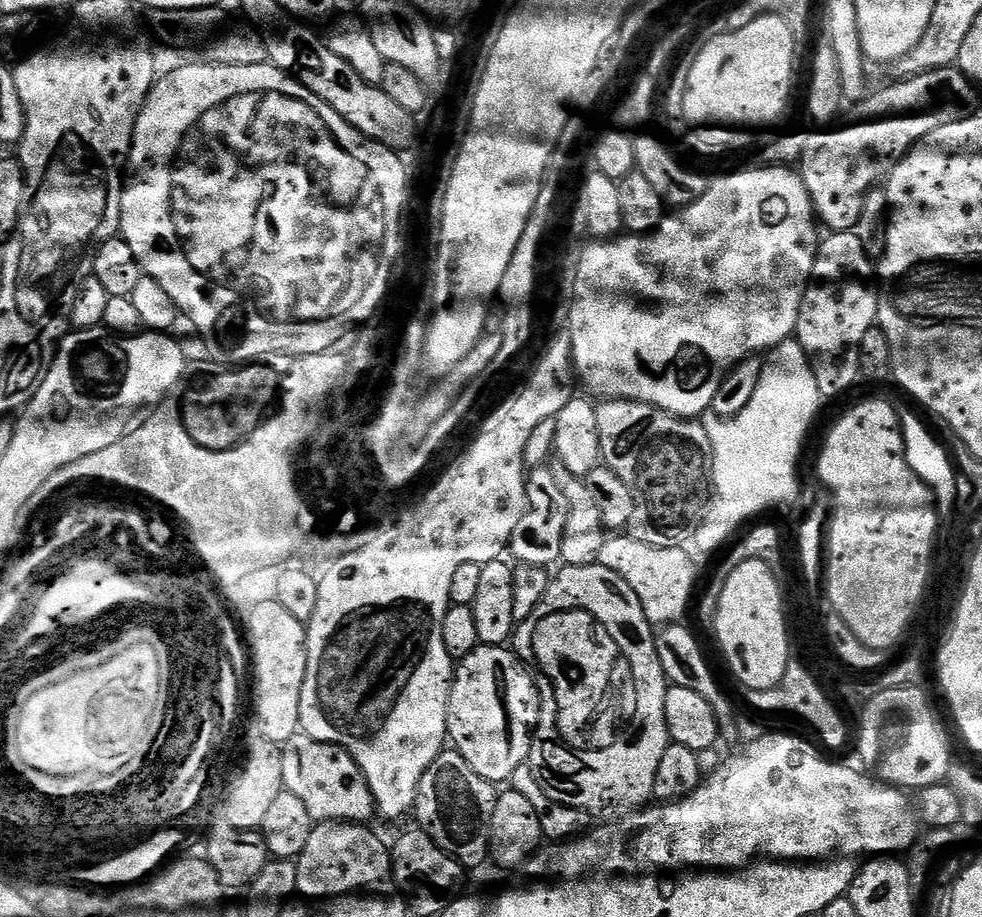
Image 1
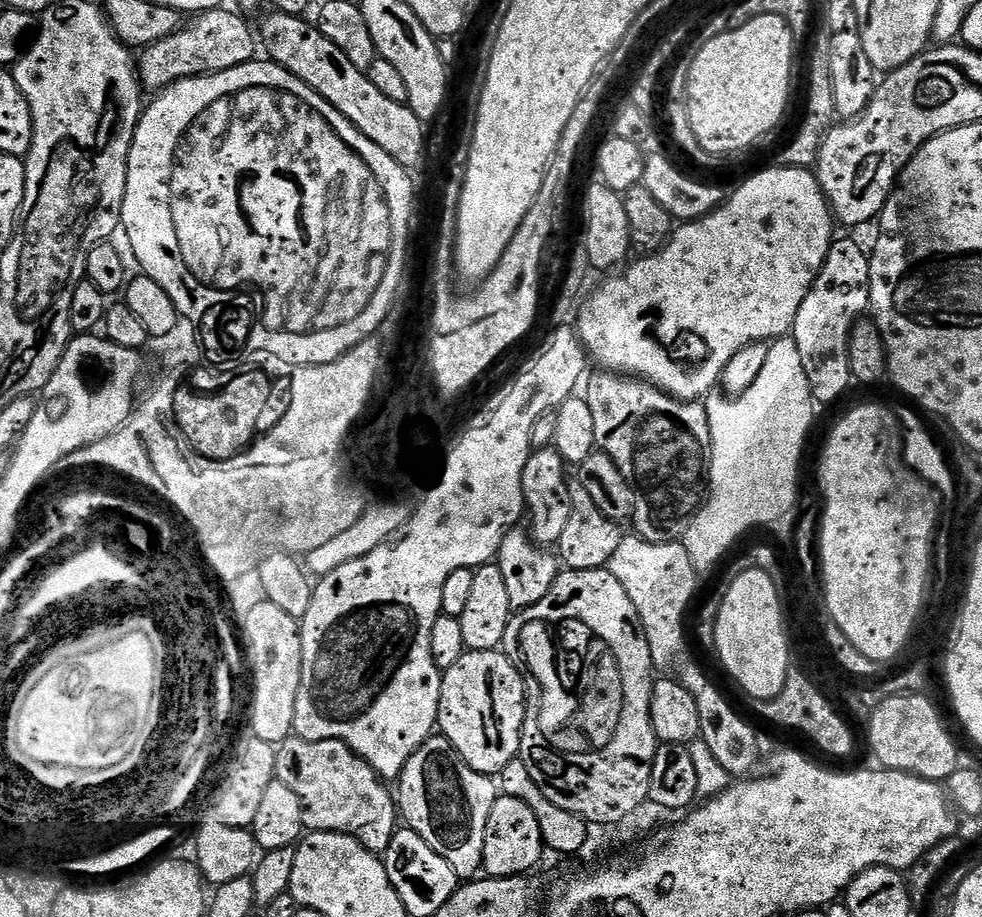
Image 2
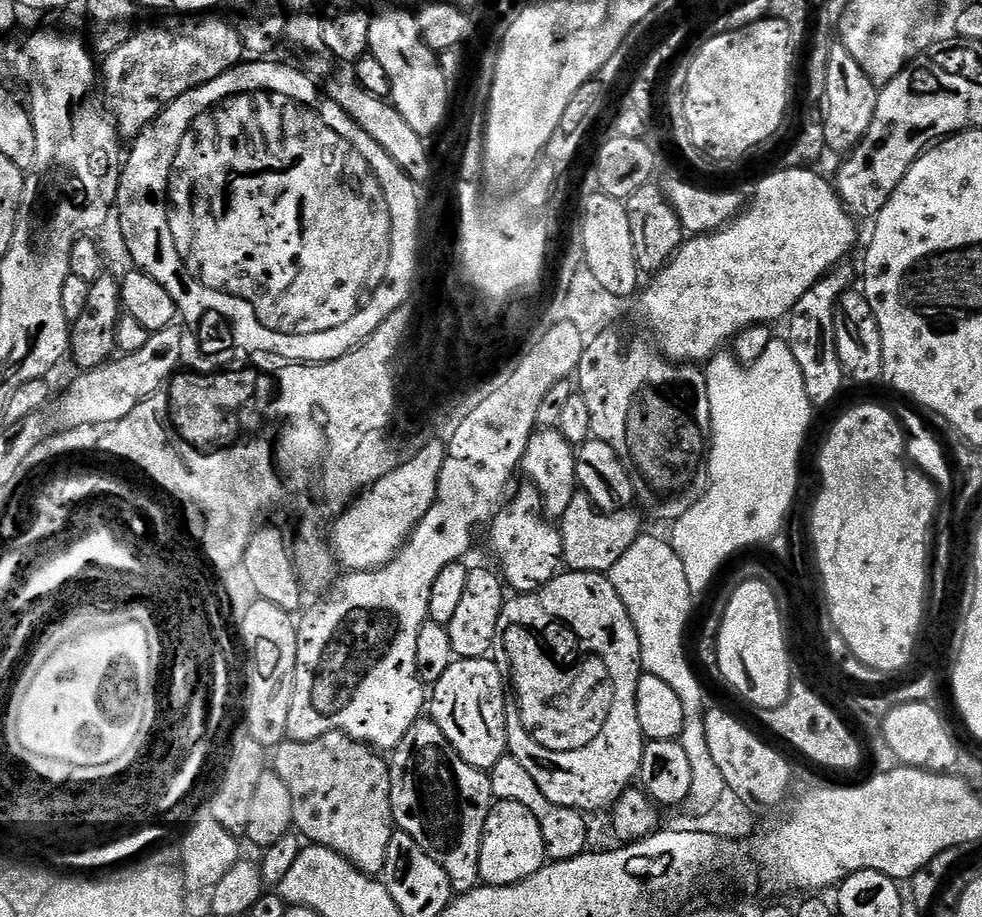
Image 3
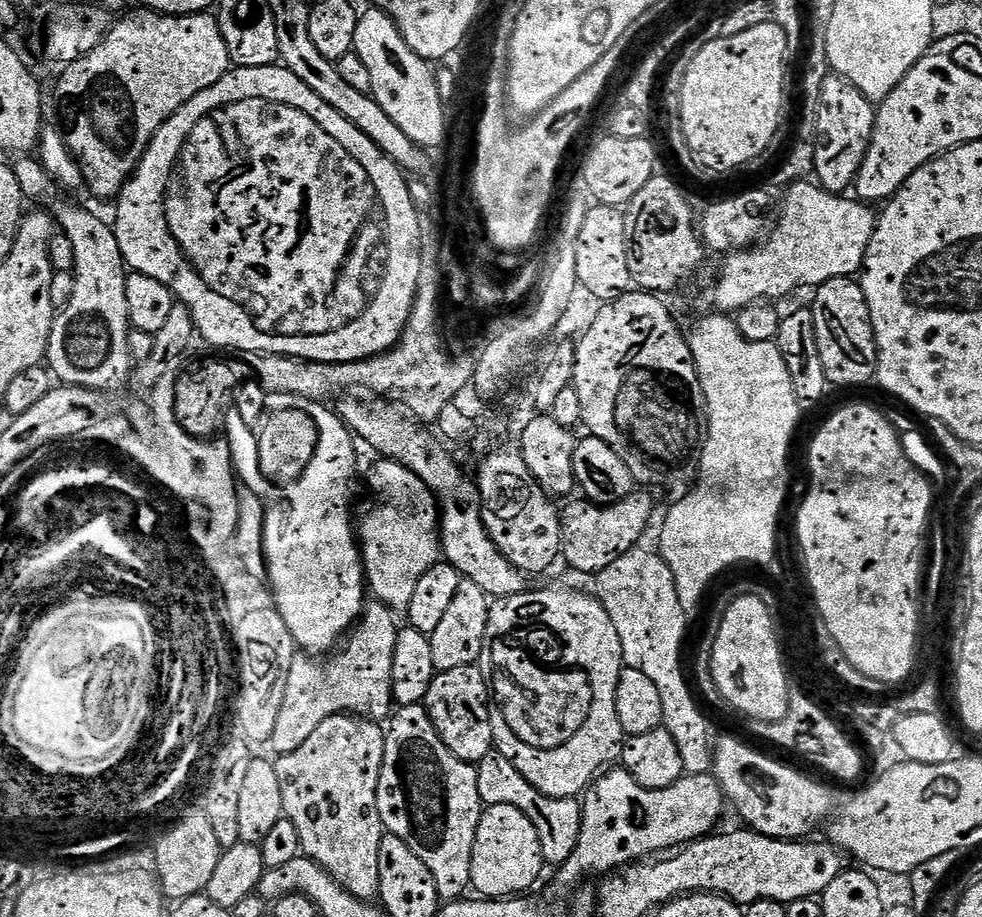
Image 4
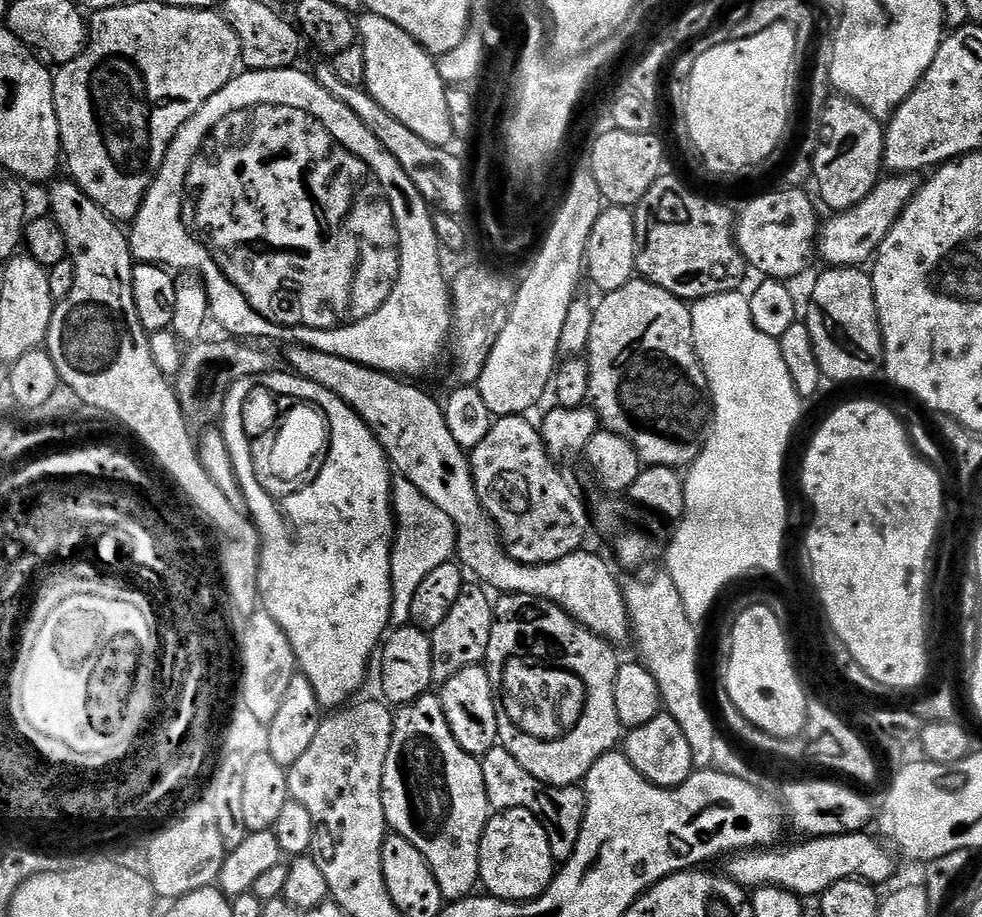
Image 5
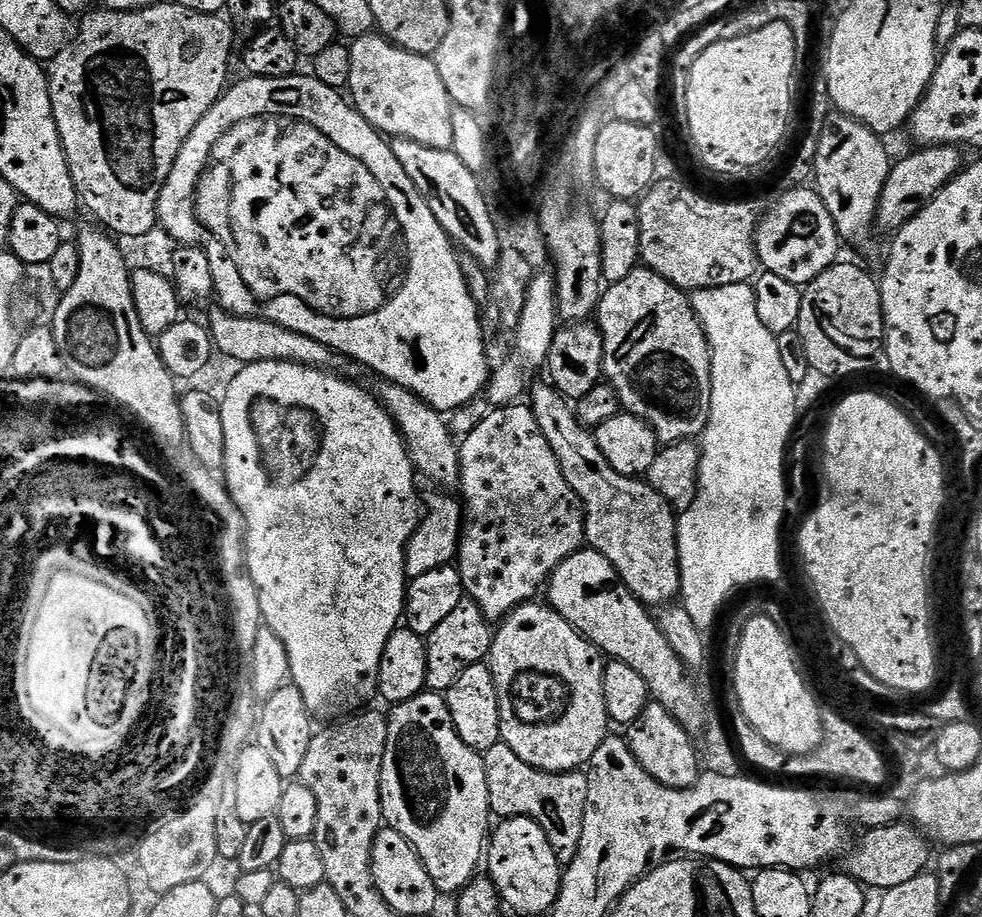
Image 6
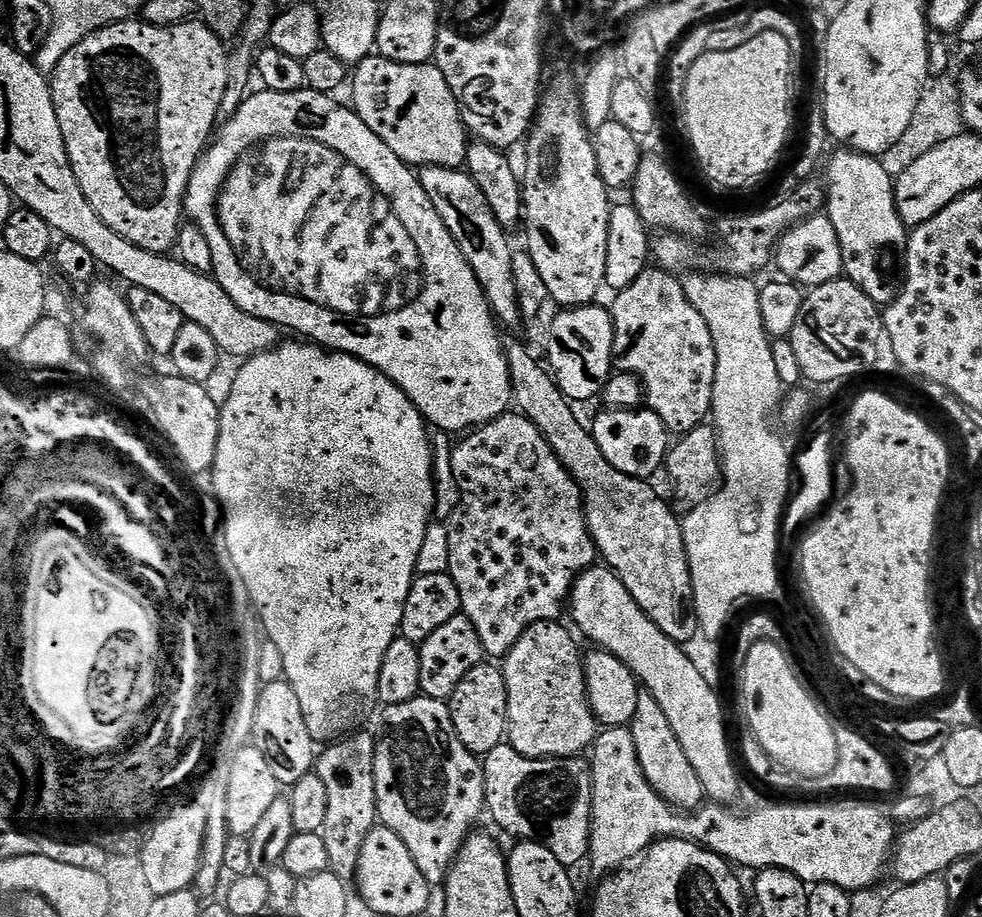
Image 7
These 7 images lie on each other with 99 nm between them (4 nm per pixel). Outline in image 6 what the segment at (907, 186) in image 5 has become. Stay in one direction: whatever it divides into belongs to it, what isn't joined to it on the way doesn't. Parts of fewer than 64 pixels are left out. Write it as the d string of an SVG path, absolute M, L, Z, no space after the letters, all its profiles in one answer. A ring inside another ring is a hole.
M934 144L921 147L919 150L913 151L910 156L895 161L886 178L886 186L882 186L882 198L876 211L876 224L879 227L892 228L891 230L898 230L902 226L906 226L906 222L910 222L912 216L917 216L924 209L925 204L929 204L962 171L960 152L959 147L950 144Z

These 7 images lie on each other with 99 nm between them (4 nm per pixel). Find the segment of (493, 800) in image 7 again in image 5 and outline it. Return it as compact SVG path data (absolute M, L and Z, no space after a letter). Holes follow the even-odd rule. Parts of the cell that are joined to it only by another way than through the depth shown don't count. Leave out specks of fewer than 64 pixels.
M499 746L492 748L480 760L482 778L486 782L486 798L488 807L493 813L505 812L511 808L525 808L544 823L546 834L550 838L550 854L562 866L574 854L578 846L578 834L584 821L583 787L555 788L553 784L534 778L510 754Z

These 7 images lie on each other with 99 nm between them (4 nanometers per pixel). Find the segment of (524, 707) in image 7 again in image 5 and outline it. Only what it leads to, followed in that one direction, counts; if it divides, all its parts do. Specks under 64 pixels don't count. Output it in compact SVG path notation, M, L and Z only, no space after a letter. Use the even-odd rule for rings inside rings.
M504 594L499 599L494 604L486 657L488 677L496 694L499 747L514 754L518 766L542 782L553 784L555 788L579 785L588 775L590 766L613 751L622 740L618 706L614 706L614 682L622 663L621 657L616 657L617 649L603 636L585 628L552 600L523 594ZM570 672L578 674L582 700L586 700L588 710L578 726L580 732L564 742L564 756L554 756L554 746L558 744L544 736L538 740L530 736L530 732L534 732L534 724L540 722L542 716L548 716L552 704L556 704L556 692L566 692Z

